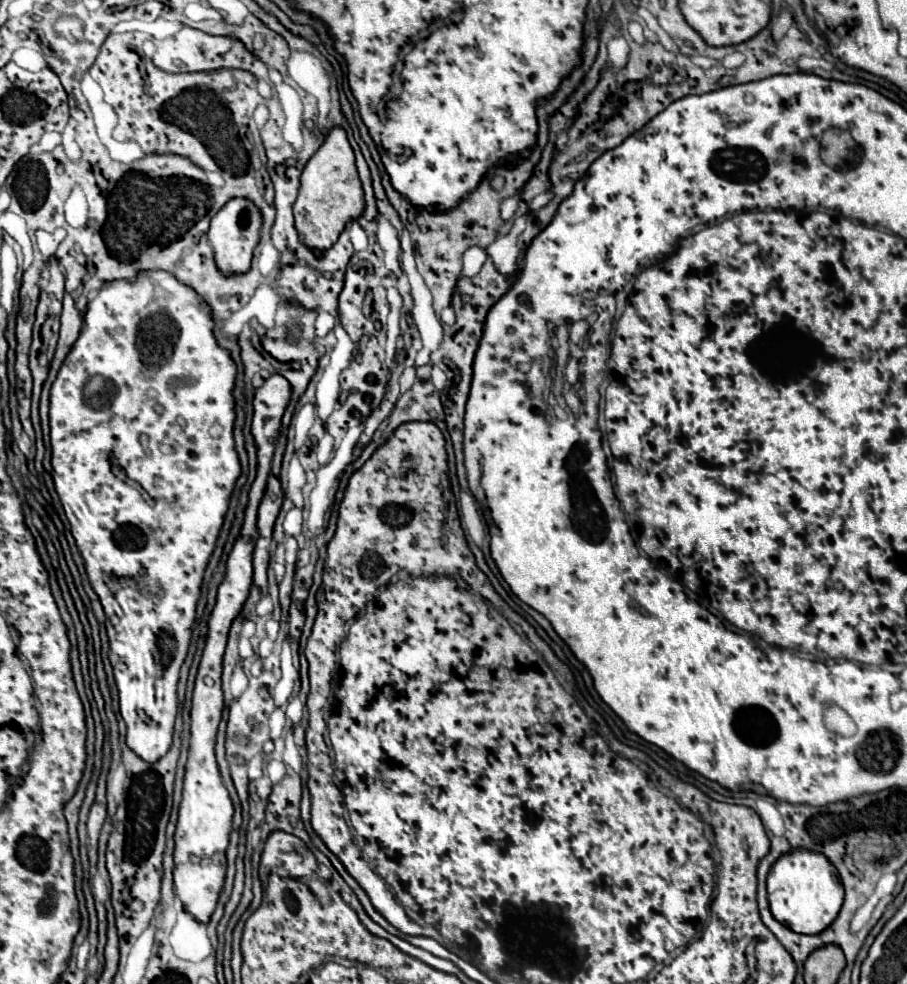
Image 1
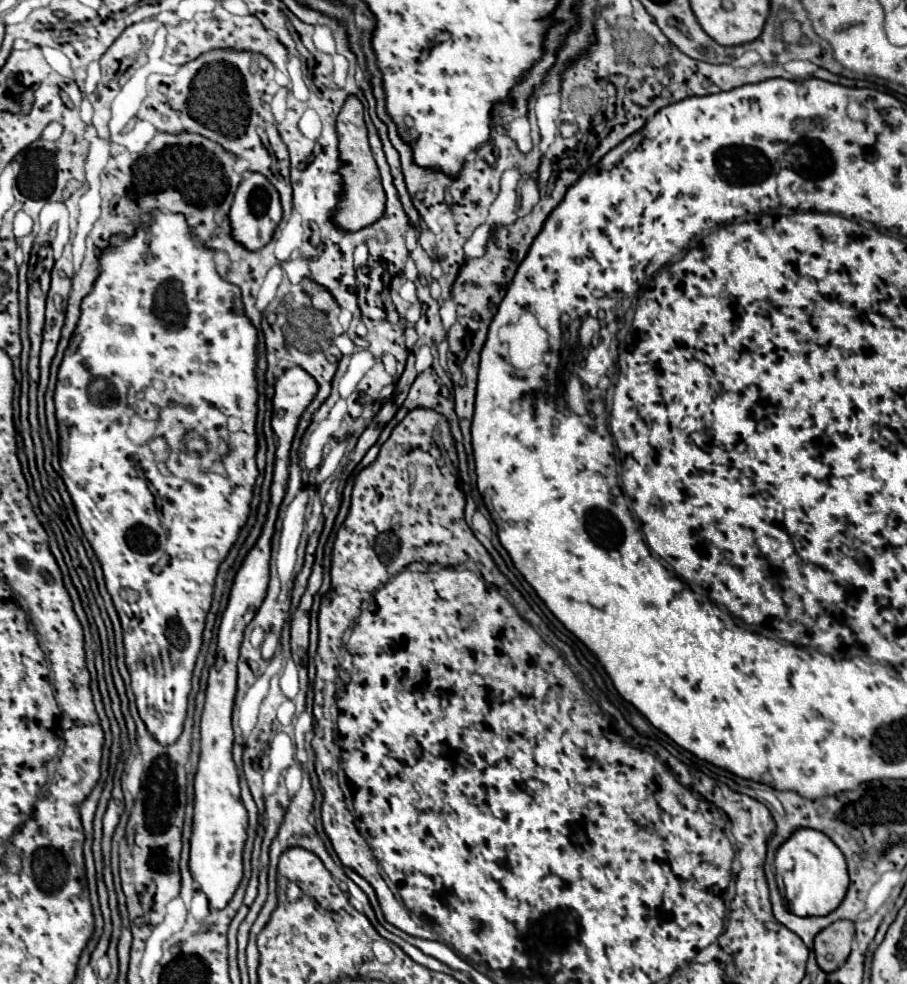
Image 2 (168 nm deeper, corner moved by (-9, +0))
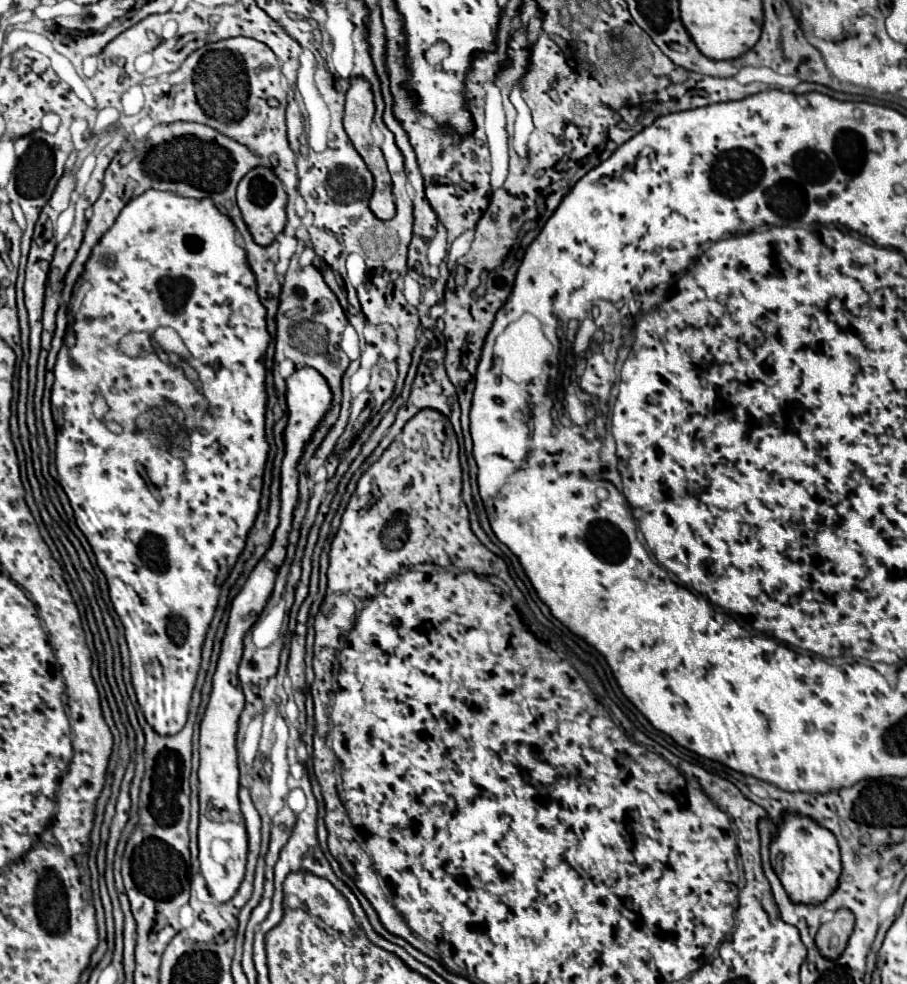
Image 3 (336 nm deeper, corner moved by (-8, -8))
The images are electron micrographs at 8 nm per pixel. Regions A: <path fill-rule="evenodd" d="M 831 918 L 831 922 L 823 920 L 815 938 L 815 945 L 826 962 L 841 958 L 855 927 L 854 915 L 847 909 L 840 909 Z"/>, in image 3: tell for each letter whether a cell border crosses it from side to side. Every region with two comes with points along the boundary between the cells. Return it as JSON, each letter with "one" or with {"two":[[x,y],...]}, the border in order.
{"A":"one"}

